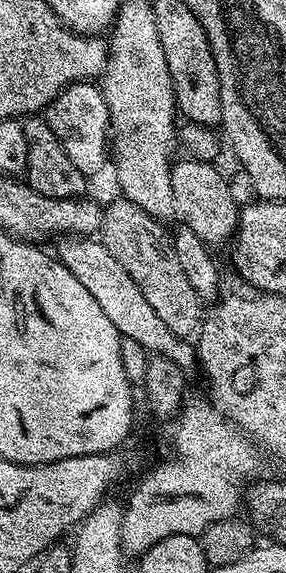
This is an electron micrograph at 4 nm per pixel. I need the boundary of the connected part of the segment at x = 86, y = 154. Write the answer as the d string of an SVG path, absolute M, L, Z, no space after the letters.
M80 82L71 84L60 92L52 104L48 104L45 109L45 119L49 130L53 130L53 134L57 134L57 142L61 142L61 146L65 150L65 154L69 154L69 162L73 162L73 166L77 166L77 170L81 170L83 175L91 178L94 172L99 172L103 168L103 163L109 160L109 129L111 119L109 118L109 110L105 106L105 100L100 85L95 82Z

